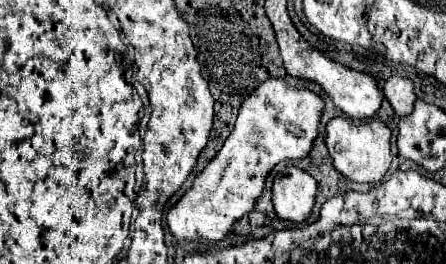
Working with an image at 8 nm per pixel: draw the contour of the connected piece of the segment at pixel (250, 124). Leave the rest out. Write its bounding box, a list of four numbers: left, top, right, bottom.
[167,80,325,242]

